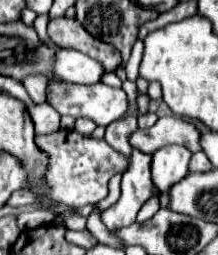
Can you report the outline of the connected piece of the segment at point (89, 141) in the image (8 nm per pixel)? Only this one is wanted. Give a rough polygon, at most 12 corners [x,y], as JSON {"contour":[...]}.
{"contour":[[68,129],[36,135],[52,201],[100,203],[128,159]]}

